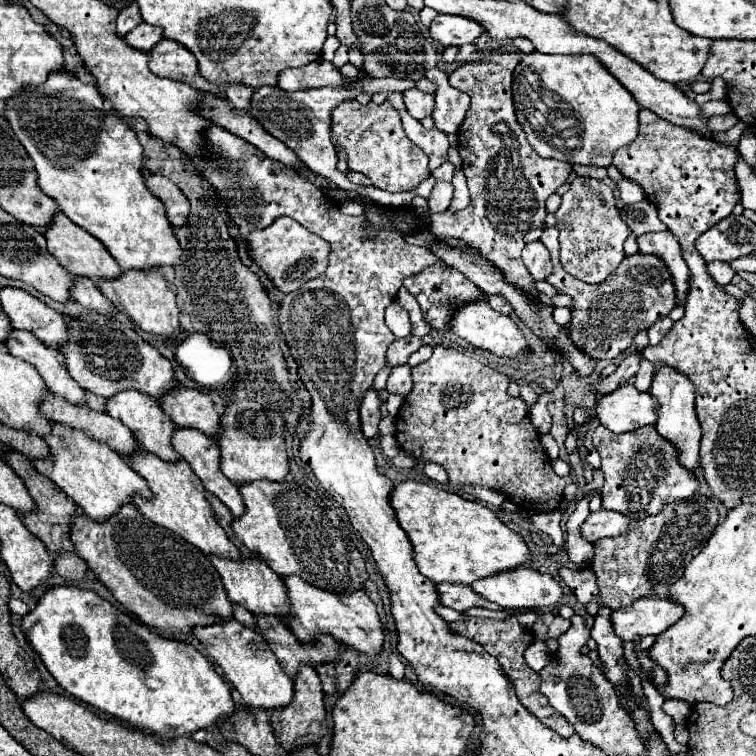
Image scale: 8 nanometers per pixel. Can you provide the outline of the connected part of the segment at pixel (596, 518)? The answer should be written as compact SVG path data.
M599 509L589 513L589 517L585 519L585 523L581 525L581 533L587 541L597 541L601 537L617 537L623 535L627 531L627 527L631 525L631 519L627 519L627 515L623 513L615 513L615 511L607 511L607 509Z

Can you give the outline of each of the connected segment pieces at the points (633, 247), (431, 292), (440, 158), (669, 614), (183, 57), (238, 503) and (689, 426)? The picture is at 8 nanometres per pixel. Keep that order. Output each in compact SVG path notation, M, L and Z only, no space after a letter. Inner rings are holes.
M661 231L661 233L647 233L641 235L637 241L631 235L625 241L625 255L633 255L633 253L655 253L659 255L665 265L669 267L673 281L675 281L675 289L677 289L677 303L685 301L685 291L687 291L687 281L689 281L689 267L685 265L683 257L681 257L681 247L675 239L675 235L671 235L671 231ZM639 243L639 249L637 249Z
M429 267L413 277L407 277L403 281L403 287L417 299L417 303L425 311L427 321L431 323L433 329L445 329L449 325L451 313L459 305L483 297L483 291L479 291L479 287L475 283L471 283L463 273L457 273L455 269L441 269L441 267Z
M391 91L387 93L387 101L399 111L401 121L403 121L403 129L407 133L407 137L417 145L423 147L423 151L429 155L429 169L435 171L441 163L447 161L447 149L449 149L449 141L447 135L443 135L439 129L425 129L421 125L421 121L413 119L403 103L403 93Z
M671 597L663 599L639 599L627 607L621 607L611 613L611 621L615 633L625 639L633 641L637 635L659 635L667 627L671 627L677 619L683 617L681 603L675 603Z
M161 39L151 49L151 71L159 77L169 77L181 83L187 83L199 91L215 91L215 95L223 95L215 83L207 83L199 75L199 63L195 63L195 55L187 51L181 43L171 39Z
M177 429L173 433L173 447L179 451L179 455L191 465L195 475L201 479L203 487L217 495L233 513L233 517L243 515L245 503L241 499L241 493L235 483L231 483L219 467L221 451L215 439L203 435L195 429Z
M657 367L657 373L653 375L653 383L651 383L651 393L659 401L659 413L657 413L659 417L655 423L659 435L663 435L671 443L675 443L675 447L681 453L679 461L687 469L697 469L701 427L699 427L699 421L695 415L695 387L693 387L693 383L683 373L675 371L673 367Z

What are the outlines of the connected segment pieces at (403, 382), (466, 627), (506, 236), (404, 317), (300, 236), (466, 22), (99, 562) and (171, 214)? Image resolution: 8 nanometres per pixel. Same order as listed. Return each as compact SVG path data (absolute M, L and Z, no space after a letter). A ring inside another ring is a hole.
M407 363L403 367L395 367L387 379L387 391L405 397L411 391L411 387L413 387L411 367Z
M467 617L463 621L457 621L457 623L451 623L451 629L457 631L459 635L467 637L467 639L473 639L477 643L481 643L495 659L499 659L505 675L509 677L509 681L513 683L515 691L517 691L517 697L519 701L525 705L525 707L531 707L531 711L539 717L539 719L549 719L549 723L557 723L555 731L559 731L561 735L571 735L573 733L573 727L571 723L559 715L549 703L547 703L547 697L539 691L539 677L537 673L525 663L523 659L523 651L533 643L533 635L529 629L521 627L517 617L509 617L509 619L503 619L503 621L497 621L497 619L483 619L483 617Z
M485 51L481 61L463 63L449 75L449 83L471 97L471 107L459 127L459 155L463 159L471 203L457 215L449 215L447 211L433 213L429 231L439 241L449 237L463 239L475 247L483 259L491 261L503 273L507 283L519 287L529 299L539 299L541 293L535 287L535 279L531 279L531 273L521 261L521 249L525 245L523 237L531 225L545 225L545 201L567 183L573 165L567 161L543 159L531 151L531 145L521 131L523 127L519 127L519 121L515 119L511 95L517 63L517 53Z
M393 301L387 309L385 309L385 323L391 329L391 333L395 337L407 337L411 333L411 321L409 321L409 313L397 303Z
M279 217L275 219L275 223L271 223L271 227L253 231L247 237L247 243L251 249L251 257L281 293L297 291L305 281L323 275L329 265L327 257L331 253L331 245L323 237L307 231L301 223L291 217Z
M437 15L429 27L429 33L443 47L461 47L483 35L483 27L461 15Z
M125 505L107 523L77 517L71 539L77 555L89 563L113 597L155 631L187 637L197 625L233 619L233 605L211 559L177 533L145 519L135 505Z
M149 175L145 177L145 185L149 187L149 191L159 197L167 209L167 219L173 227L183 227L183 223L187 223L189 217L189 209L191 203L185 197L185 193L167 177L163 175Z

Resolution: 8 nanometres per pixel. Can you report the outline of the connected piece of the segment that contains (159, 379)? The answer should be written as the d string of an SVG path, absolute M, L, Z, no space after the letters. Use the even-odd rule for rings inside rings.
M89 311L81 317L65 317L65 321L69 327L69 343L63 349L65 367L85 391L109 399L119 391L135 389L159 399L179 385L171 361L115 317Z

